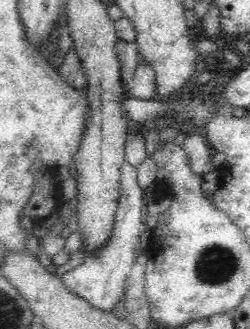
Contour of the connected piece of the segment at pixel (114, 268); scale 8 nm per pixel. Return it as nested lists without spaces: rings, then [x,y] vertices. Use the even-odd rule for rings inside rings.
[[[124,162],[120,168],[119,203],[115,214],[111,237],[97,251],[85,256],[83,262],[72,270],[59,276],[59,279],[76,296],[83,298],[92,306],[104,312],[111,312],[125,296],[129,272],[137,257],[137,243],[144,229],[140,221],[143,193],[136,180],[137,169]]]

